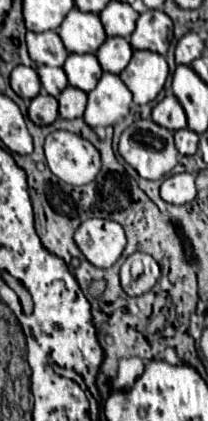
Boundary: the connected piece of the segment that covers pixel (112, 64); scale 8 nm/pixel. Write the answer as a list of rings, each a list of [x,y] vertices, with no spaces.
[[[109,37],[97,51],[97,59],[99,59],[99,65],[103,67],[103,71],[109,71],[109,73],[121,73],[129,59],[131,59],[131,45],[127,43],[127,39],[123,37]]]

